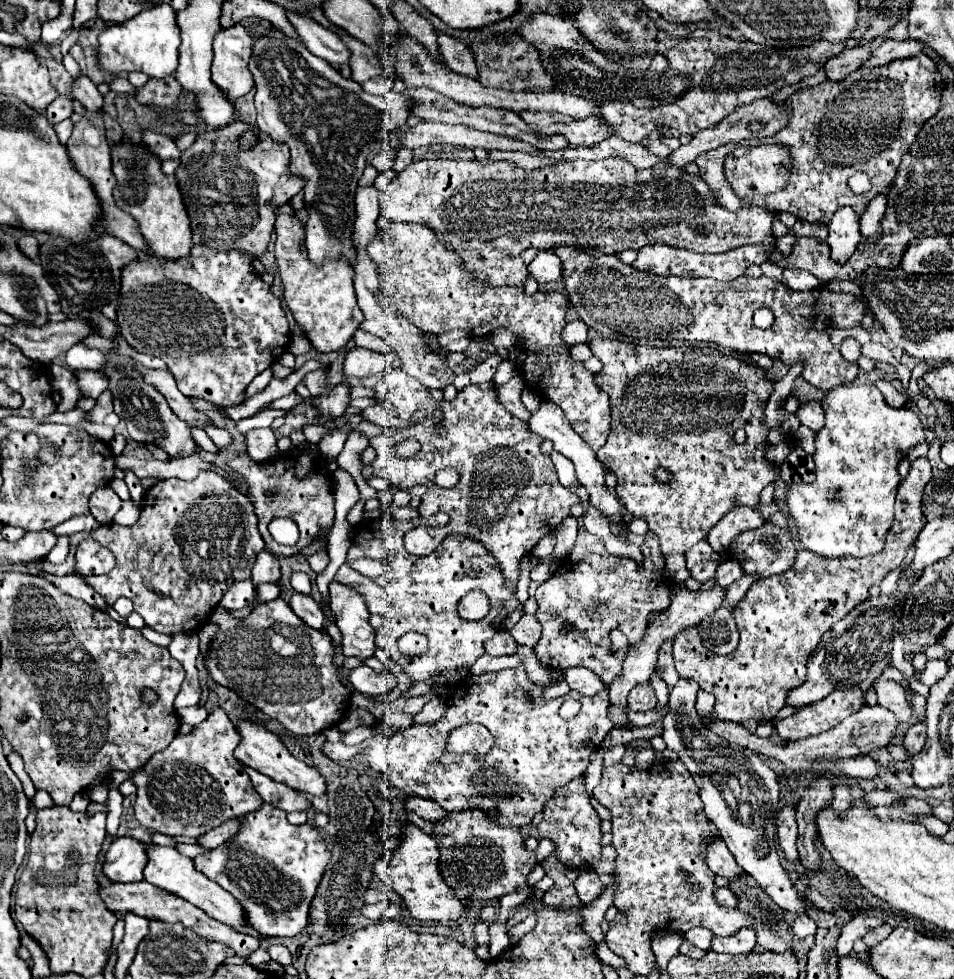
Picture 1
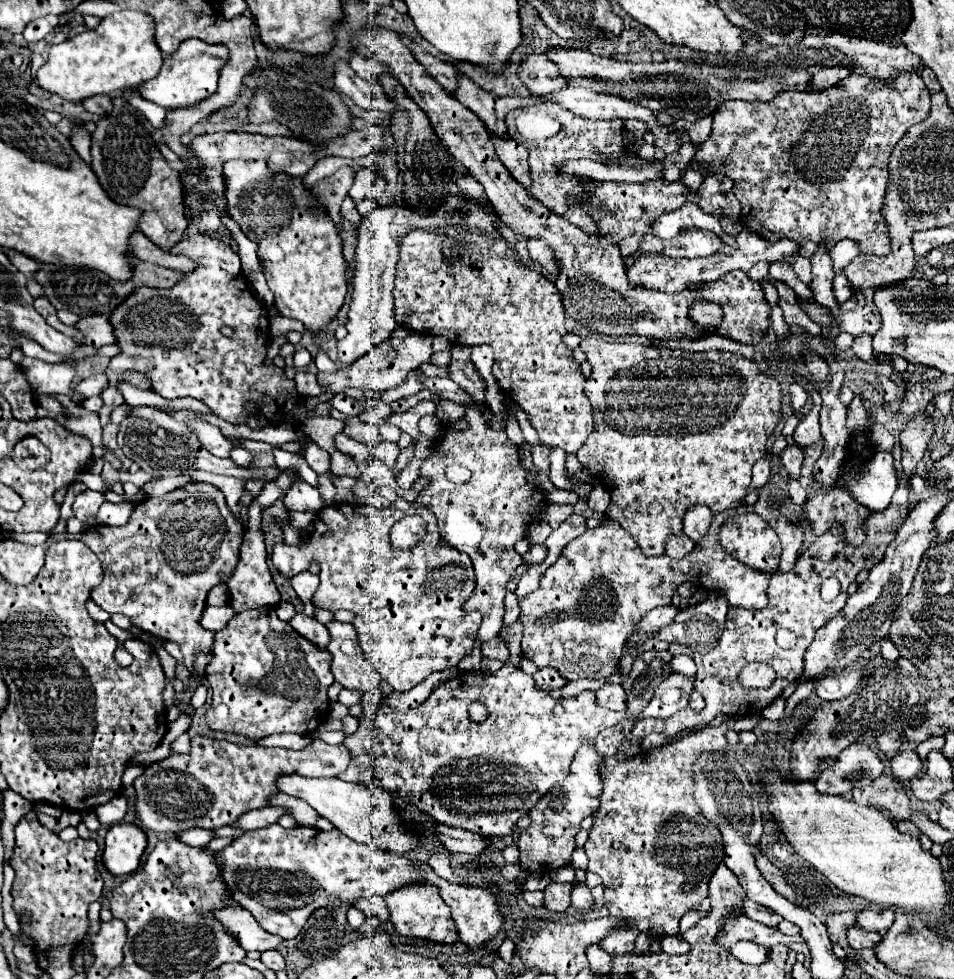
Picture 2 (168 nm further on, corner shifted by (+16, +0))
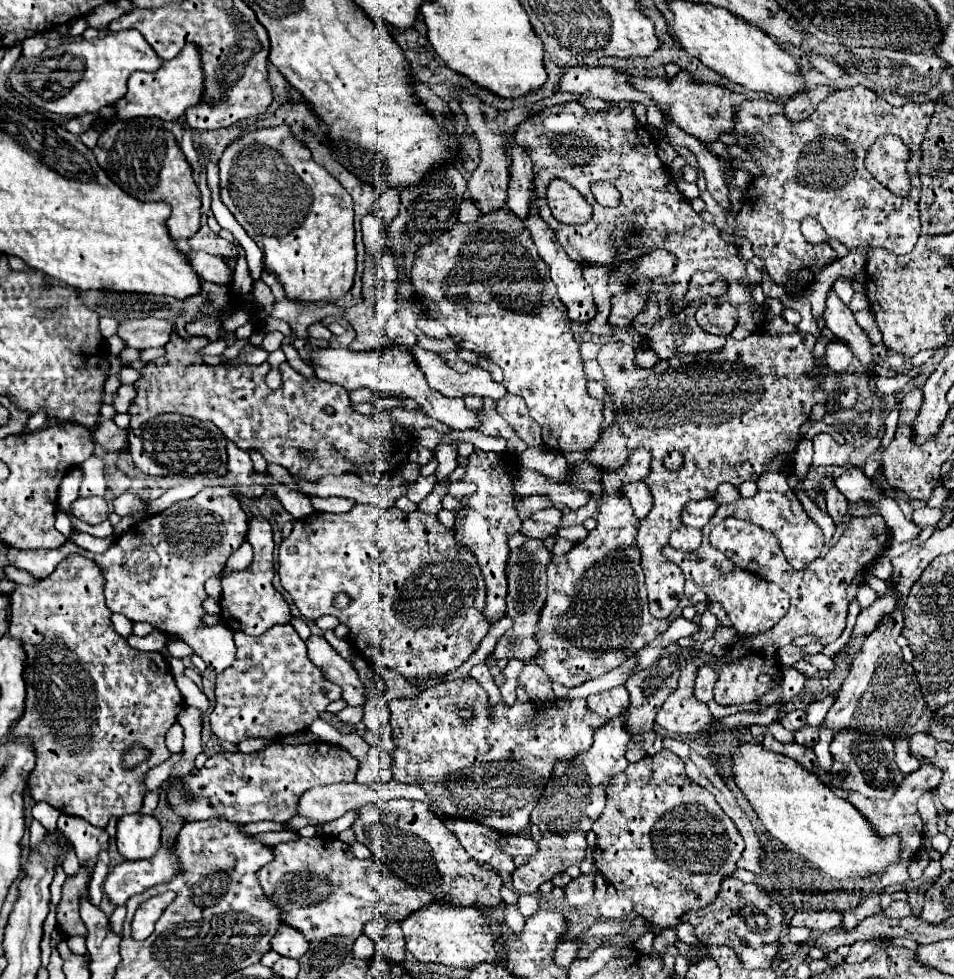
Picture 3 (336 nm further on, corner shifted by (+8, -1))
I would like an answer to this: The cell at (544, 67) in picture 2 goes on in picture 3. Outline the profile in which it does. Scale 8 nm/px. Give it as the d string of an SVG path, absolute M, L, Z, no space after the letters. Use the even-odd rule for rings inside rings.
M562 67L560 83L556 93L580 93L588 97L600 97L604 101L640 101L648 109L648 123L654 127L664 127L666 119L648 95L636 91L626 83L628 77L612 67Z

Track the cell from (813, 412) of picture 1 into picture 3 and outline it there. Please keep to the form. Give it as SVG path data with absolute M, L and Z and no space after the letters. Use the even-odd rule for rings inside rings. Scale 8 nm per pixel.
M818 433L812 437L814 465L846 465L848 455L854 451L854 443L836 443L830 433Z

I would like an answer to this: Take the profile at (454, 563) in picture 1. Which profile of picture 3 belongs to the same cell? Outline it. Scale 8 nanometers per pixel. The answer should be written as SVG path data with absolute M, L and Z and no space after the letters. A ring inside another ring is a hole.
M354 505L348 513L312 513L310 517L298 519L294 523L292 533L280 543L278 549L278 575L280 575L280 583L282 587L292 595L296 607L300 609L300 613L306 619L318 619L322 615L334 615L340 619L340 623L350 627L350 641L352 645L362 653L362 657L374 665L374 667L388 667L398 671L400 675L408 677L410 681L416 681L416 677L428 677L428 675L446 675L448 671L460 667L476 649L478 643L484 639L484 635L488 633L490 625L488 621L484 621L482 617L482 609L484 609L484 597L486 597L486 587L484 587L484 577L482 571L474 559L474 555L464 549L464 545L458 545L454 539L454 531L444 527L436 515L426 515L420 511L412 511L412 513L404 513L398 507L390 507L390 509L376 509L372 505ZM344 591L350 595L350 605L346 609L336 609L332 605L334 593Z

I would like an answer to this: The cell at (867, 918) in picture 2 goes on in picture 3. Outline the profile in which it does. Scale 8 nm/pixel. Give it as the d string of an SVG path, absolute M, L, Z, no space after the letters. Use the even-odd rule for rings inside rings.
M892 901L892 905L882 911L882 915L892 917L892 919L908 917L910 915L910 905L908 905L908 901Z

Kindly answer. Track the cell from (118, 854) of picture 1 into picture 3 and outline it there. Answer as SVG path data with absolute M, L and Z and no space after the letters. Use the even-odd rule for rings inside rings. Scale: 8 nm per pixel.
M124 815L118 819L116 833L118 853L126 861L140 861L154 857L160 849L160 825L152 815Z

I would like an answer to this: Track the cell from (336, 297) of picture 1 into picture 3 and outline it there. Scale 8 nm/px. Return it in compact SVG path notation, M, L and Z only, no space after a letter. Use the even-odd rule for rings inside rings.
M284 125L260 129L230 143L218 165L222 203L262 249L264 267L282 283L286 297L300 303L334 303L342 299L350 291L356 273L352 197L322 165L312 161L308 147L296 141Z

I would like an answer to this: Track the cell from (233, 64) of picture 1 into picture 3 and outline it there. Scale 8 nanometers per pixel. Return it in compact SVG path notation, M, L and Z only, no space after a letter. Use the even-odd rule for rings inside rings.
M188 43L174 59L164 61L158 71L134 71L128 79L128 93L116 101L116 113L120 119L130 117L160 117L162 121L174 121L184 115L188 107L194 107L202 101L204 93L204 69L202 69L202 51L198 45Z

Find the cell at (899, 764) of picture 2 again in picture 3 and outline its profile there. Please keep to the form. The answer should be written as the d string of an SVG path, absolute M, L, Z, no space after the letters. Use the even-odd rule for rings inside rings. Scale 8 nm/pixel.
M904 737L904 739L896 739L896 743L894 743L894 751L896 751L894 761L896 761L898 769L900 769L904 775L910 775L910 773L914 773L916 769L920 769L922 763L910 753L908 743L906 743L906 737Z

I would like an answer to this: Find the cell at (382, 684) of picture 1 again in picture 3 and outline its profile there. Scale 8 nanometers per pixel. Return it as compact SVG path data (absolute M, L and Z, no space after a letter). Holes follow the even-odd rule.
M346 707L346 709L342 709L338 715L336 715L340 721L346 721L346 723L352 723L352 725L356 725L356 723L360 723L362 721L362 717L364 717L364 709L362 707Z

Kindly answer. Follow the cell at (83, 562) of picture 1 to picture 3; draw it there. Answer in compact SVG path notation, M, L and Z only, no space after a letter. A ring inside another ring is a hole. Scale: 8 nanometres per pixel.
M68 555L56 565L50 577L34 585L16 585L8 597L8 635L20 641L26 655L26 709L8 737L28 737L34 749L36 767L26 779L32 799L46 801L58 811L82 817L96 827L106 827L110 817L138 813L146 793L144 773L170 757L164 735L176 723L180 709L184 709L184 699L166 657L162 653L132 649L126 639L114 631L110 621L112 613L104 605L102 571L94 561L82 555ZM132 745L144 747L150 755L142 765L128 769L122 767L122 759Z

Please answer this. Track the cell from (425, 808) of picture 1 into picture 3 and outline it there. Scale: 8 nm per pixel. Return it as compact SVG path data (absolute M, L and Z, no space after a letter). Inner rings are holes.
M510 835L510 837L500 837L500 841L496 841L500 845L500 851L502 853L508 853L512 857L516 855L524 855L524 857L530 857L534 851L536 851L536 845L530 837L524 837L524 835Z

